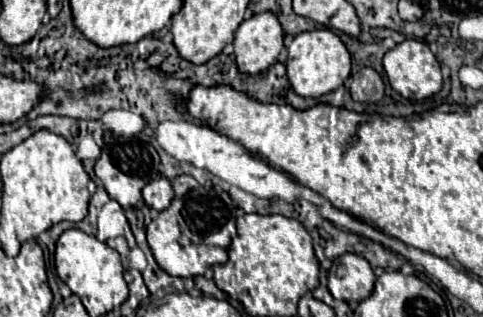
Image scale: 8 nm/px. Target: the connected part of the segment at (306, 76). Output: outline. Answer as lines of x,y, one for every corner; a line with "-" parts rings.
314,29
314,31
304,31
302,35
296,35
288,47
288,53
290,53
286,61
288,79
294,91
302,97
320,97
328,91
334,91
350,75
352,57
346,45
342,43
342,39
332,29

